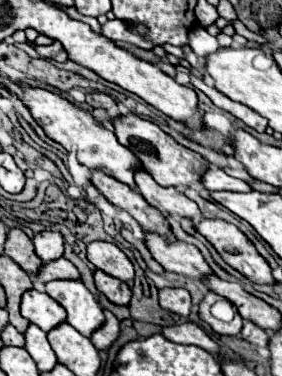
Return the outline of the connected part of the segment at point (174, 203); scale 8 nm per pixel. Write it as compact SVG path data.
M138 172L134 176L138 192L146 198L146 202L154 208L158 208L162 214L178 214L184 218L190 218L194 222L202 220L202 212L196 202L186 198L176 188L164 188L148 172Z

